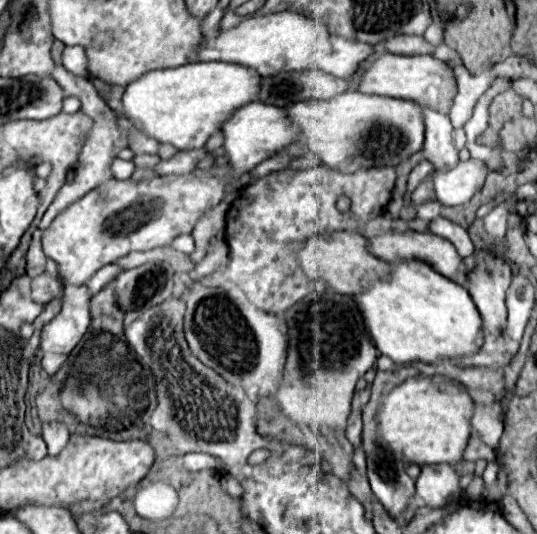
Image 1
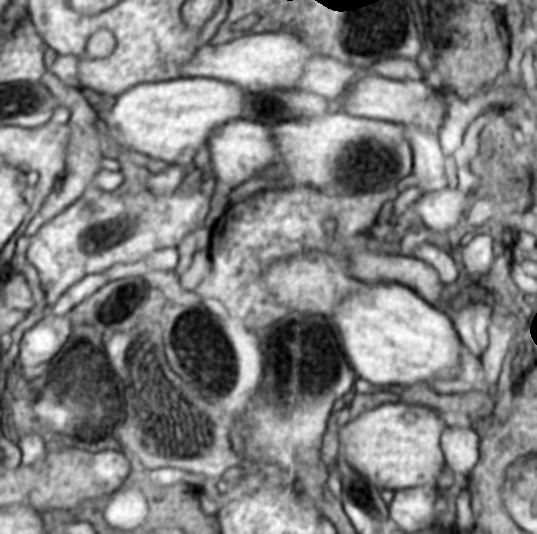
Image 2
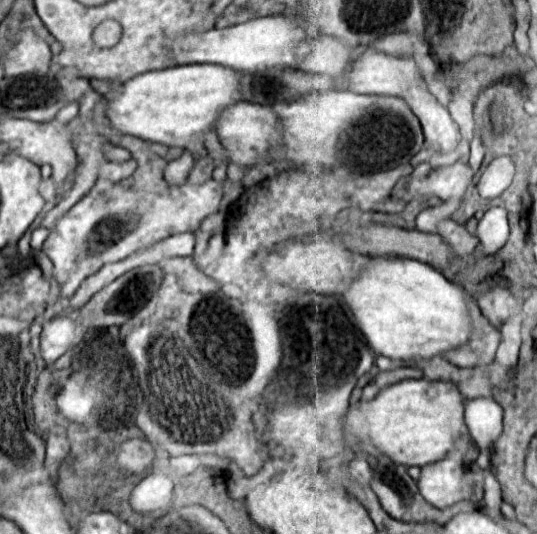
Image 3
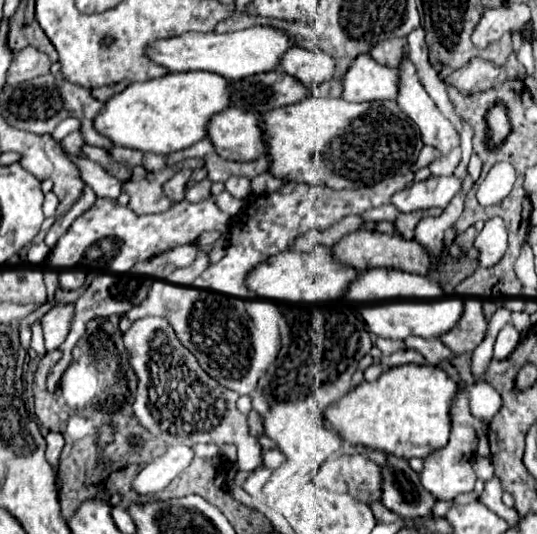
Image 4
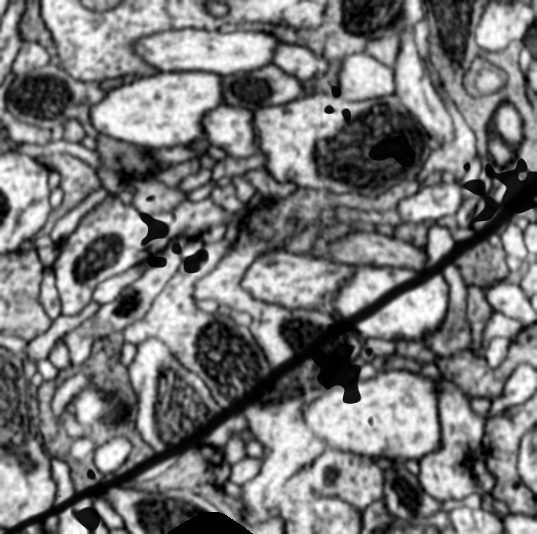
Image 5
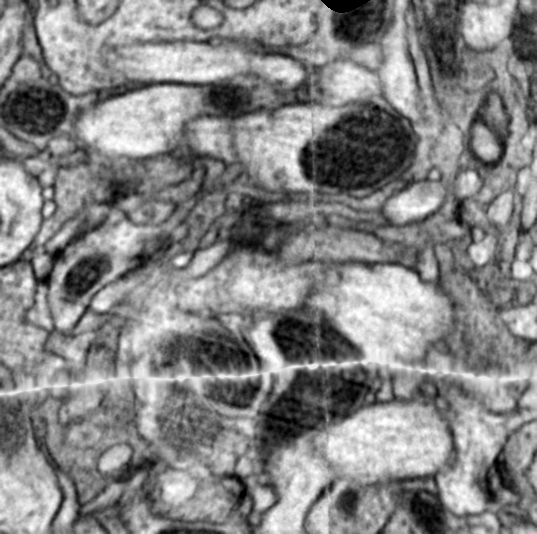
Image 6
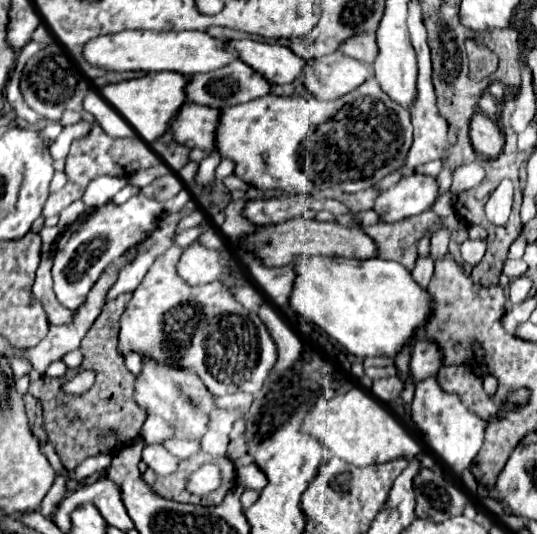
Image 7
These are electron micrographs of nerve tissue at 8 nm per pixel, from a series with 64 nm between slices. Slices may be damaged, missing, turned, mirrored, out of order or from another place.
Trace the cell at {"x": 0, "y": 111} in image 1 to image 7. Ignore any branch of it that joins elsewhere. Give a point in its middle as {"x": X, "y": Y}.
{"x": 55, "y": 81}

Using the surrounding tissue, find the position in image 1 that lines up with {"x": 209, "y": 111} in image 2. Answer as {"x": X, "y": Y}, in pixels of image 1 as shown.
{"x": 218, "y": 96}

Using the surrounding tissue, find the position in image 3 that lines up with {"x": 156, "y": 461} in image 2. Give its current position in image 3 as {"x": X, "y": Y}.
{"x": 181, "y": 448}

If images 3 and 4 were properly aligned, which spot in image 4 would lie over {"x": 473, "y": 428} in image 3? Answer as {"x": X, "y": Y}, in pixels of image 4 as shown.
{"x": 474, "y": 415}

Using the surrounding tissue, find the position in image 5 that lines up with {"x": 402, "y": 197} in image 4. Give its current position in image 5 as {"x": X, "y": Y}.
{"x": 411, "y": 204}

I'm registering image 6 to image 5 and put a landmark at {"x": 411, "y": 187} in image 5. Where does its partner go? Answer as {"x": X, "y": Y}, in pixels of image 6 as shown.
{"x": 399, "y": 186}

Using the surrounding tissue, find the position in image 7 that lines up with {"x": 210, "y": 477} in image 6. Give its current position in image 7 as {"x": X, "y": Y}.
{"x": 202, "y": 457}

